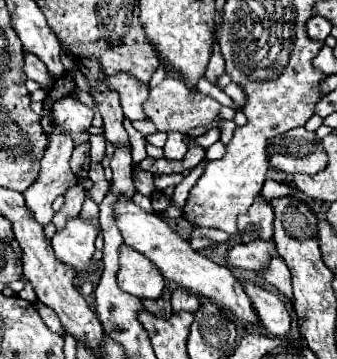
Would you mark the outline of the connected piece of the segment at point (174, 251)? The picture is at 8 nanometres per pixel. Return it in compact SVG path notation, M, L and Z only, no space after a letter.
M123 195L117 199L113 213L115 213L115 221L123 235L125 245L129 245L135 251L139 251L141 255L145 255L169 283L175 281L179 287L183 287L199 297L207 297L215 303L221 303L223 307L229 307L233 311L233 315L237 315L239 319L243 319L247 323L259 323L259 319L249 303L249 297L243 291L243 285L233 277L233 273L227 267L217 265L211 259L207 259L205 255L193 251L191 243L181 239L161 217L157 217L155 213L143 211L139 205L133 203L133 199L127 199Z

